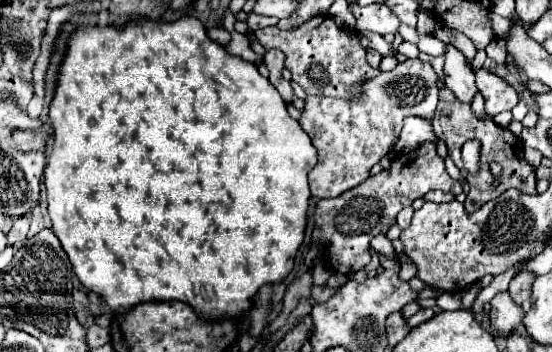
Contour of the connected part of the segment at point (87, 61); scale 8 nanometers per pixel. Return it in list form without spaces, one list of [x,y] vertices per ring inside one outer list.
[[[142,17],[142,21],[122,25],[122,29],[118,29],[118,25],[76,27],[66,43],[68,47],[58,69],[58,81],[48,111],[54,129],[54,145],[44,167],[44,185],[48,189],[52,231],[68,253],[76,277],[88,291],[104,297],[114,313],[126,311],[142,301],[172,299],[192,305],[204,319],[232,319],[246,313],[252,307],[252,297],[262,285],[284,281],[294,267],[294,257],[306,229],[310,199],[308,171],[316,165],[316,149],[310,137],[306,137],[300,123],[288,115],[280,93],[258,73],[258,67],[242,57],[228,55],[224,45],[208,37],[204,23],[196,17],[180,17],[174,23]]]

